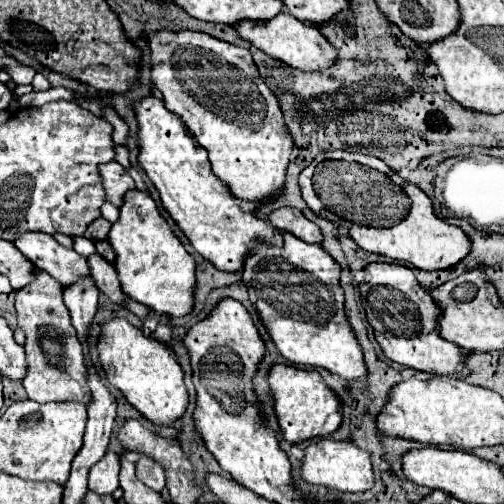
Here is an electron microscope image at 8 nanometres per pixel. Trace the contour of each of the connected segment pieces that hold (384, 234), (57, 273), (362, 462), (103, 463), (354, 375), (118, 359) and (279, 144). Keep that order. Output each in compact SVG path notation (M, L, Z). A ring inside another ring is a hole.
M406 184L404 192L412 200L410 212L390 228L368 228L360 224L346 224L346 220L338 220L338 224L348 230L348 236L360 248L388 256L392 260L410 262L410 264L450 264L450 266L460 262L470 252L468 236L458 226L440 220L432 210L430 198L420 188L416 188L414 184Z
M22 232L12 244L38 268L48 272L60 284L72 284L80 276L88 276L86 258L70 248L60 246L52 236L44 232Z
M328 438L312 440L306 450L304 458L300 462L300 478L308 484L316 486L326 486L330 490L338 492L364 492L372 488L374 484L374 474L372 474L372 464L370 464L370 454L352 442L336 442Z
M106 452L106 456L96 462L88 476L88 488L96 494L112 494L118 488L120 462L116 452Z
M280 232L282 246L256 244L256 250L246 256L244 262L244 284L248 286L250 302L256 306L262 324L274 340L280 354L294 366L322 366L344 380L364 380L366 366L362 348L354 338L352 328L344 316L344 292L340 288L340 266L324 252L320 244L306 244L288 232Z
M112 318L104 322L98 334L98 358L106 380L116 386L124 398L148 420L170 426L180 418L188 406L188 392L184 386L184 374L168 344L146 336L140 328L132 326L124 318Z
M194 30L148 32L146 40L150 48L152 82L162 92L166 108L178 114L198 144L206 148L214 176L218 176L218 180L230 188L232 196L240 200L260 202L272 198L284 184L294 142L284 126L280 106L276 104L278 100L260 78L250 52Z

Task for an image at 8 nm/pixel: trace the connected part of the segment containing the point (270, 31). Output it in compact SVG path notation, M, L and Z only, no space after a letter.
M280 12L272 20L258 22L258 24L254 24L254 20L242 20L242 22L234 24L234 28L240 36L244 36L244 40L254 44L256 48L266 52L268 56L282 60L284 64L300 68L300 70L316 72L316 70L332 66L336 60L336 50L326 42L326 38L320 34L320 30L314 24L300 22L298 18L294 18L290 14Z

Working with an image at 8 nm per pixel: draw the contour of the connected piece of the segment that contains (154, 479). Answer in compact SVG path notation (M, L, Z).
M146 456L138 458L138 462L136 462L136 476L148 488L152 488L156 492L162 492L162 488L164 488L164 470L152 458L146 458Z

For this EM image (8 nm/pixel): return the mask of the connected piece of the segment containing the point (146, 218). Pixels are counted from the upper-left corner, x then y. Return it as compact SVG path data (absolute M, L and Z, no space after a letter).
M130 190L120 206L120 216L108 232L108 244L116 252L114 268L122 290L136 302L172 316L184 316L192 310L192 292L196 286L194 258L184 250L172 226L158 212L156 202L144 190Z

